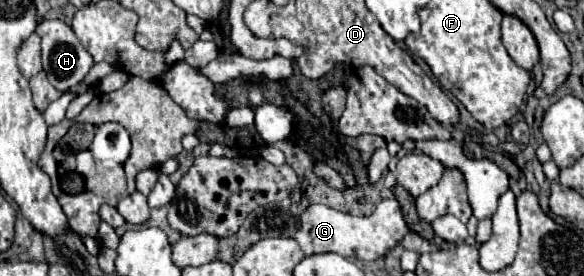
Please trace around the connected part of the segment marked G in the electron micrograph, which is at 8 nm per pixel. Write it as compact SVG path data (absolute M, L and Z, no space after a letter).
M383 198L371 216L351 216L347 212L333 210L325 204L311 204L301 214L301 228L295 232L295 240L301 250L309 254L317 252L335 252L345 258L361 258L361 260L377 260L389 248L397 246L401 238L409 232L399 202L395 198Z

